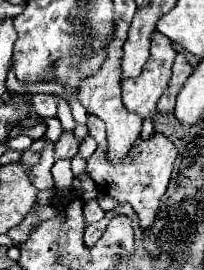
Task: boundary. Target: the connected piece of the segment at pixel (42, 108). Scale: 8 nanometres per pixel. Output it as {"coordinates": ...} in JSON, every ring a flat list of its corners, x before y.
{"coordinates":[[35,94,31,98,35,114,41,118,55,118,57,116,57,100,53,94]]}

